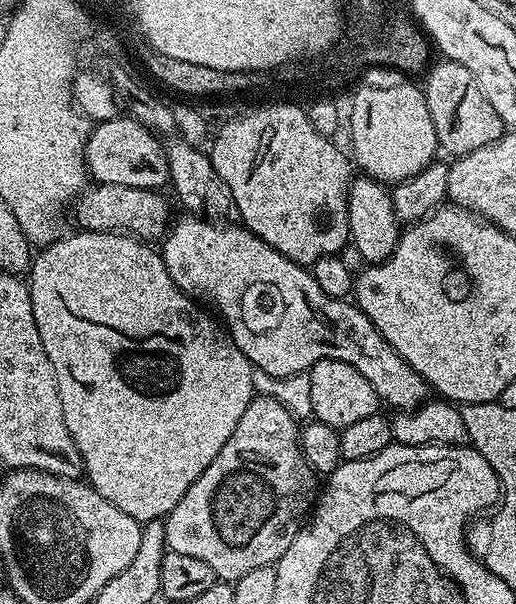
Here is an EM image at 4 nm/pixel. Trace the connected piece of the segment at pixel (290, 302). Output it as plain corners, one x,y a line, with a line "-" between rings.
192,214
183,217
170,225
162,241
163,262
169,268
174,283
186,296
203,304
209,301
219,310
228,334
256,369
284,378
306,373
313,364
332,358
357,368
357,372
373,384
373,392
380,403
387,405
388,402
395,406
396,411
414,410
428,401
427,383
420,374
413,372
413,368
409,368
407,361
387,343
385,336
377,332
369,316
350,301
325,296
317,280
313,280
310,269
289,260
244,226
231,226
229,222

